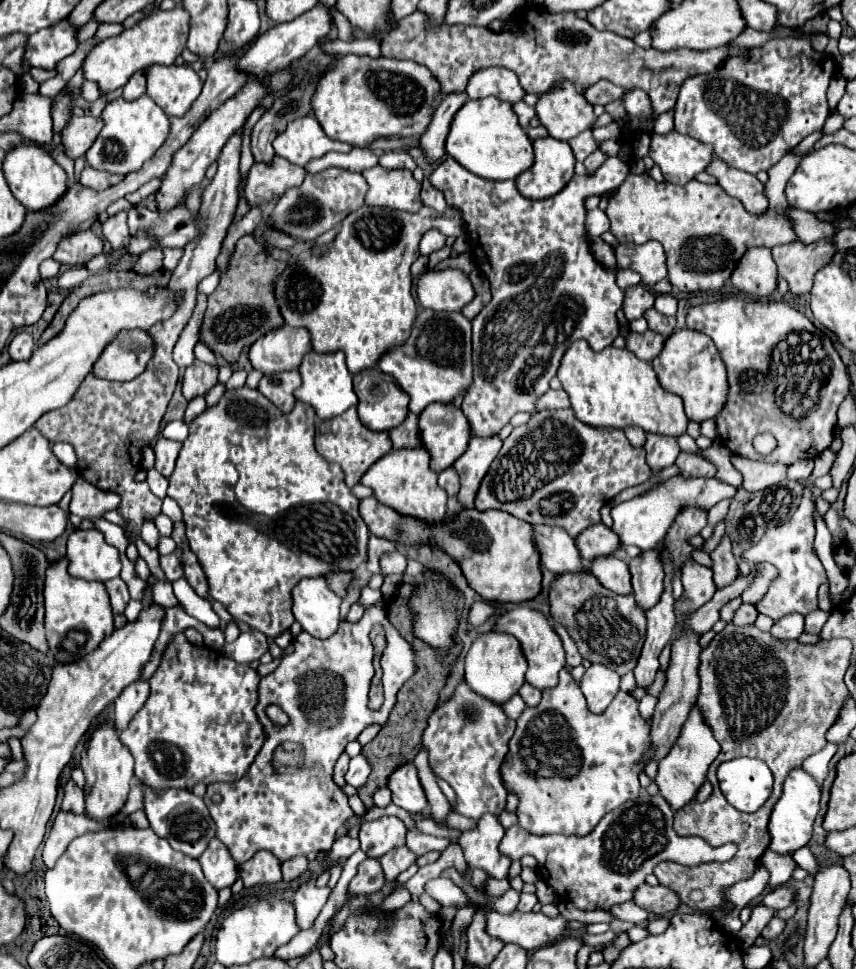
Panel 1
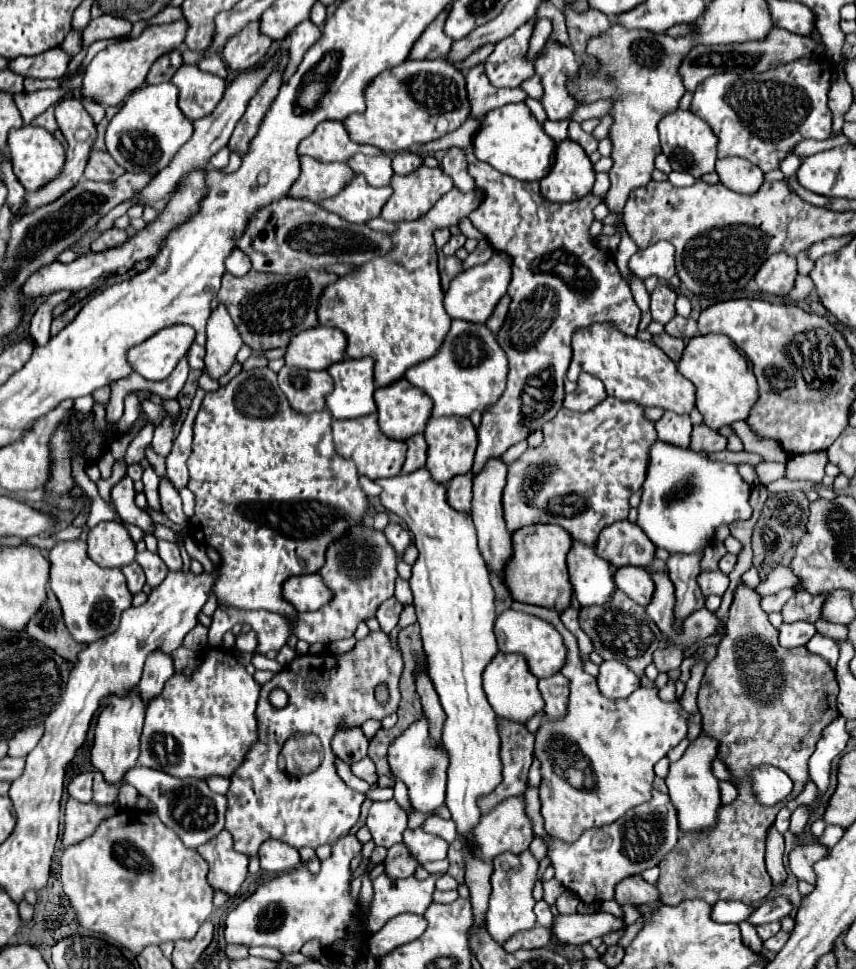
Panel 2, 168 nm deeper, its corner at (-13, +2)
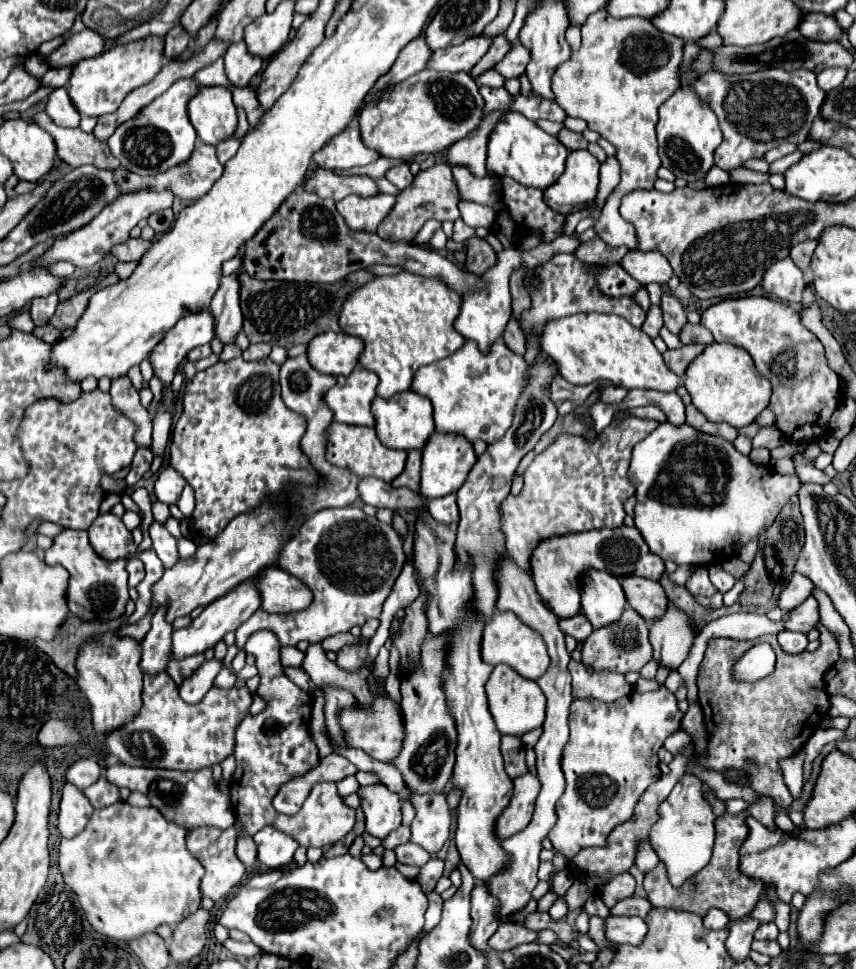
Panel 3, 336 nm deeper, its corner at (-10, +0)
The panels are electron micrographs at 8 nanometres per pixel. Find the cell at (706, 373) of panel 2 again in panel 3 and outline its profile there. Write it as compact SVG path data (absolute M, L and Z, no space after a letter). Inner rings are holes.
M708 344L700 356L696 356L686 368L684 386L692 396L692 404L714 424L726 422L734 428L742 428L754 422L754 418L768 406L772 386L754 368L746 350L732 344Z

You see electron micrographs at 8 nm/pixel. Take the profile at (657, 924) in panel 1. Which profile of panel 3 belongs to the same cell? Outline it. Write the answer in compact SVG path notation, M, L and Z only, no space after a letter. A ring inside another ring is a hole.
M596 916L590 918L590 930L588 930L588 936L596 942L598 948L604 948L604 944L616 946L614 942L606 940L606 936L604 936L604 920L602 920L602 918L596 918Z

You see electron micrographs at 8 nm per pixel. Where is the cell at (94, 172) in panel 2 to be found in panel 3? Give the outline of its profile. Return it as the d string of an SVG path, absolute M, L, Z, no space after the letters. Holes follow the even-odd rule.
M46 112L36 114L36 124L42 126L56 142L58 156L70 168L80 168L82 164L94 164L96 168L118 168L118 160L110 154L106 142L94 140L92 134L82 132L80 128L60 128L56 126Z

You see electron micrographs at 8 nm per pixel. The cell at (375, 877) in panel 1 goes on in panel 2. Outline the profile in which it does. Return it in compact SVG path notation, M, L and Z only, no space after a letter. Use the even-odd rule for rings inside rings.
M399 842L399 844L393 844L387 852L387 858L385 858L385 872L391 876L391 878L407 878L411 874L415 874L419 862L413 858L413 854L409 852L409 848Z

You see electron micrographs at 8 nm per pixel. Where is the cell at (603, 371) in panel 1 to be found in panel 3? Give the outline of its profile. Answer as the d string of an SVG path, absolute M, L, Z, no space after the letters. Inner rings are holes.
M576 314L546 324L542 334L542 348L558 362L560 376L570 384L592 384L596 380L610 380L614 386L632 390L660 390L676 392L682 378L664 364L662 354L652 340L640 330L614 314Z

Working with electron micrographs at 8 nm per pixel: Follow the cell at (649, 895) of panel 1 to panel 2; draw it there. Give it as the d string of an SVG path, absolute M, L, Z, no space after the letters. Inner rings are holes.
M635 874L635 876L629 876L615 886L615 902L617 904L633 902L639 906L655 904L655 902L659 902L659 894L657 894L657 888L653 884L645 882L639 874Z

